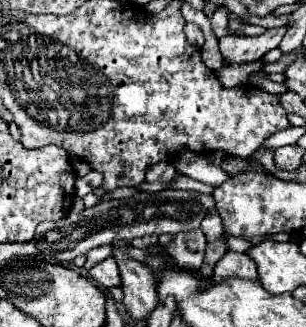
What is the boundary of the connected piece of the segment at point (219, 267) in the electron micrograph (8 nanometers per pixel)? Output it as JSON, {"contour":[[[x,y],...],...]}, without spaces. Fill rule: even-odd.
{"contour":[[[226,251],[222,259],[214,267],[214,281],[222,281],[226,277],[242,277],[242,279],[256,279],[256,263],[246,253]]]}

